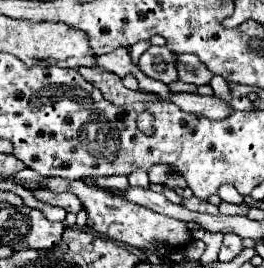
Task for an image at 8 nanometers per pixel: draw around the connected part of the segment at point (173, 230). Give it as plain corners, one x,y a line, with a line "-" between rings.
45,178
39,184
23,182
21,186
29,188
29,190
47,188
47,190
55,192
55,194
59,194
59,190
67,190
67,192
75,194
81,200
81,204
85,206
85,210
87,210
87,226
89,228
93,228
97,234
103,234
103,236
107,236
111,240
117,240
117,242
123,242
127,246
135,246
139,250
155,250
155,244
153,244
155,240
165,242
171,248
183,248
185,244
191,242
191,230
185,226
185,222
169,218
169,216
163,216
163,214
157,214
157,212
153,212
149,208
133,204
133,202
121,198
121,196
113,196
111,192
95,188
95,186
89,186
89,184
81,182
81,180
67,182
63,178

